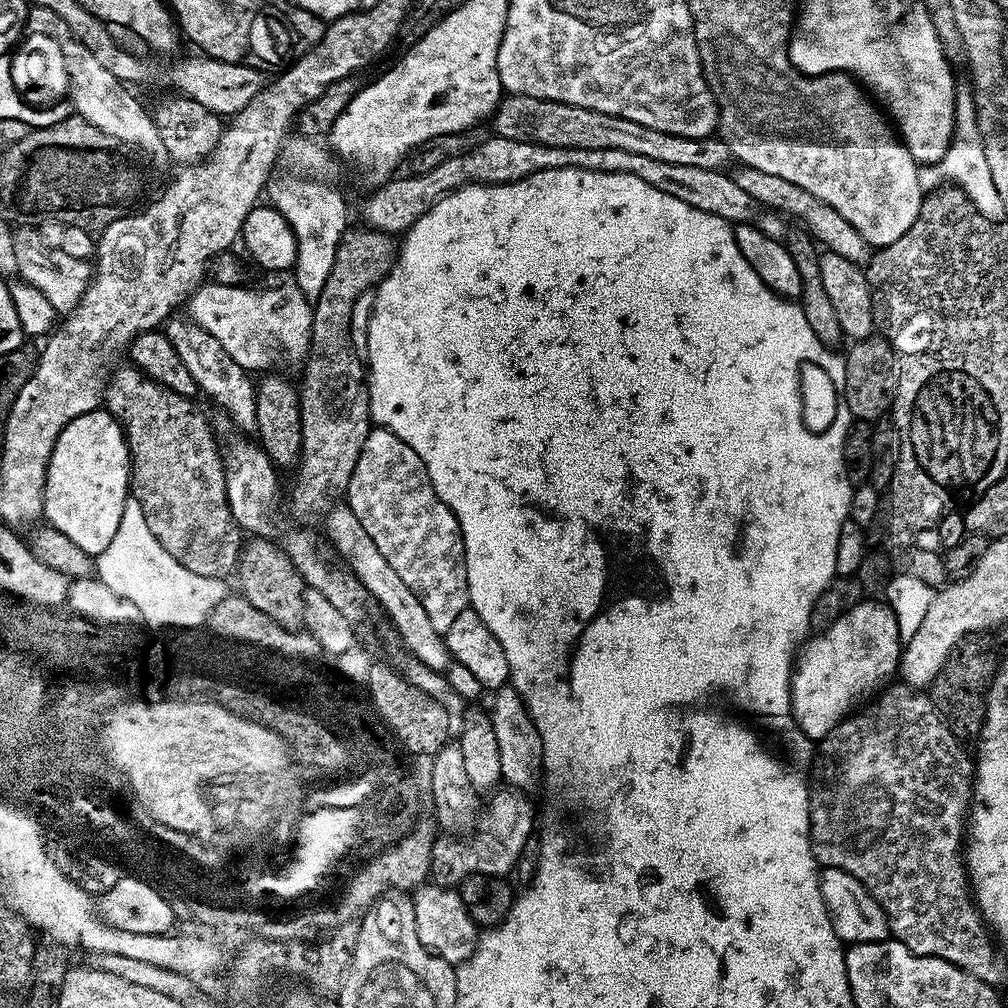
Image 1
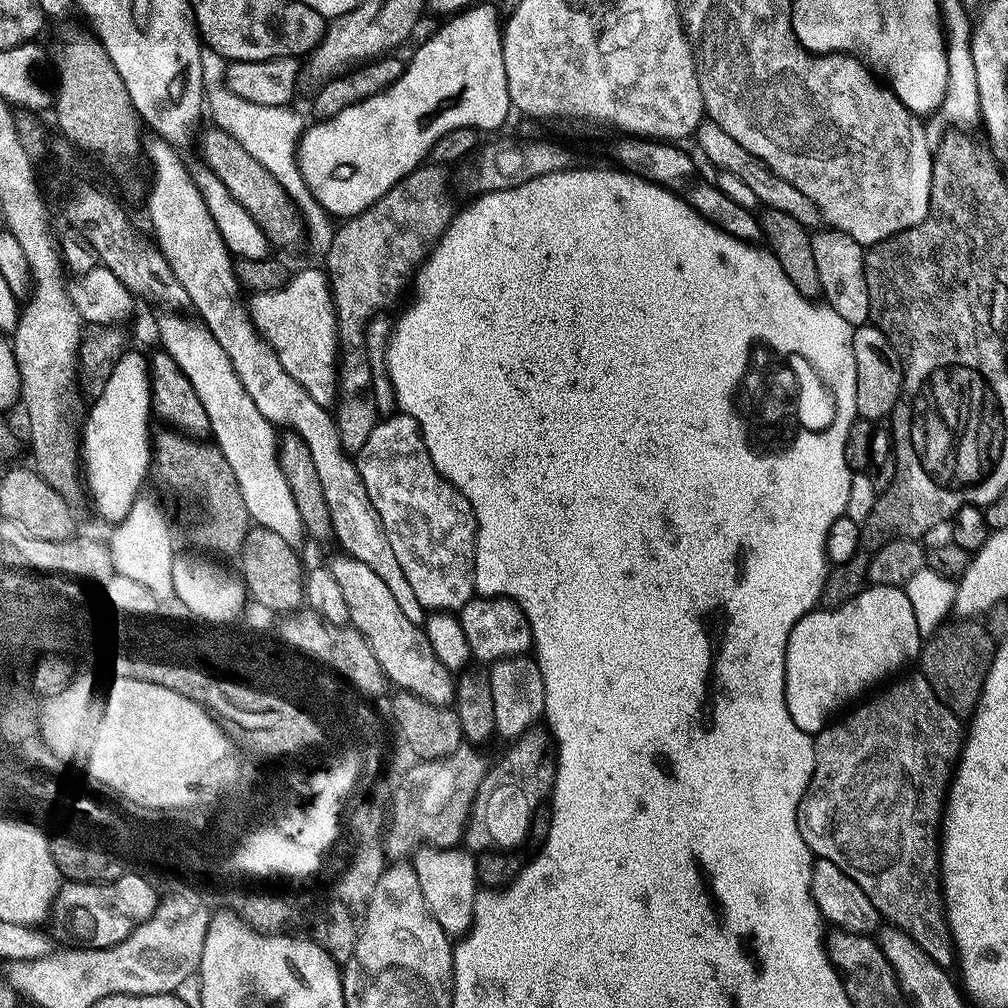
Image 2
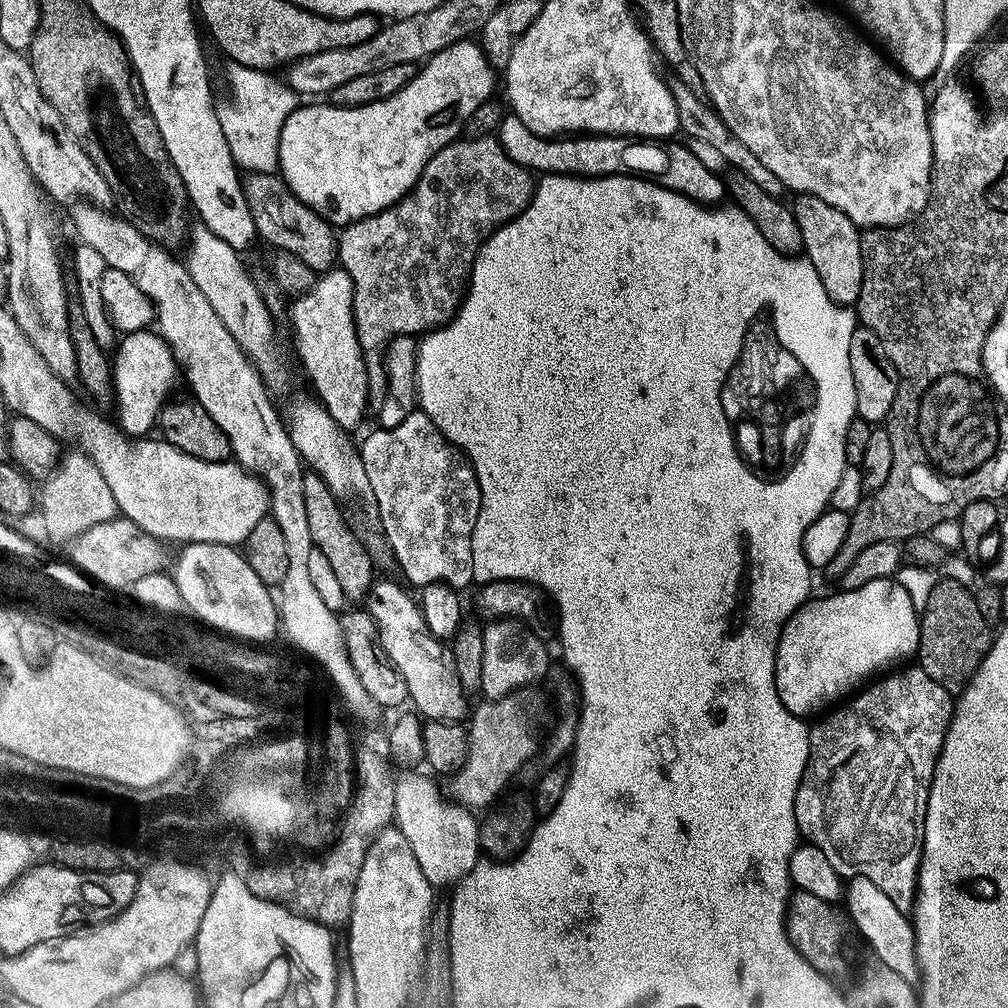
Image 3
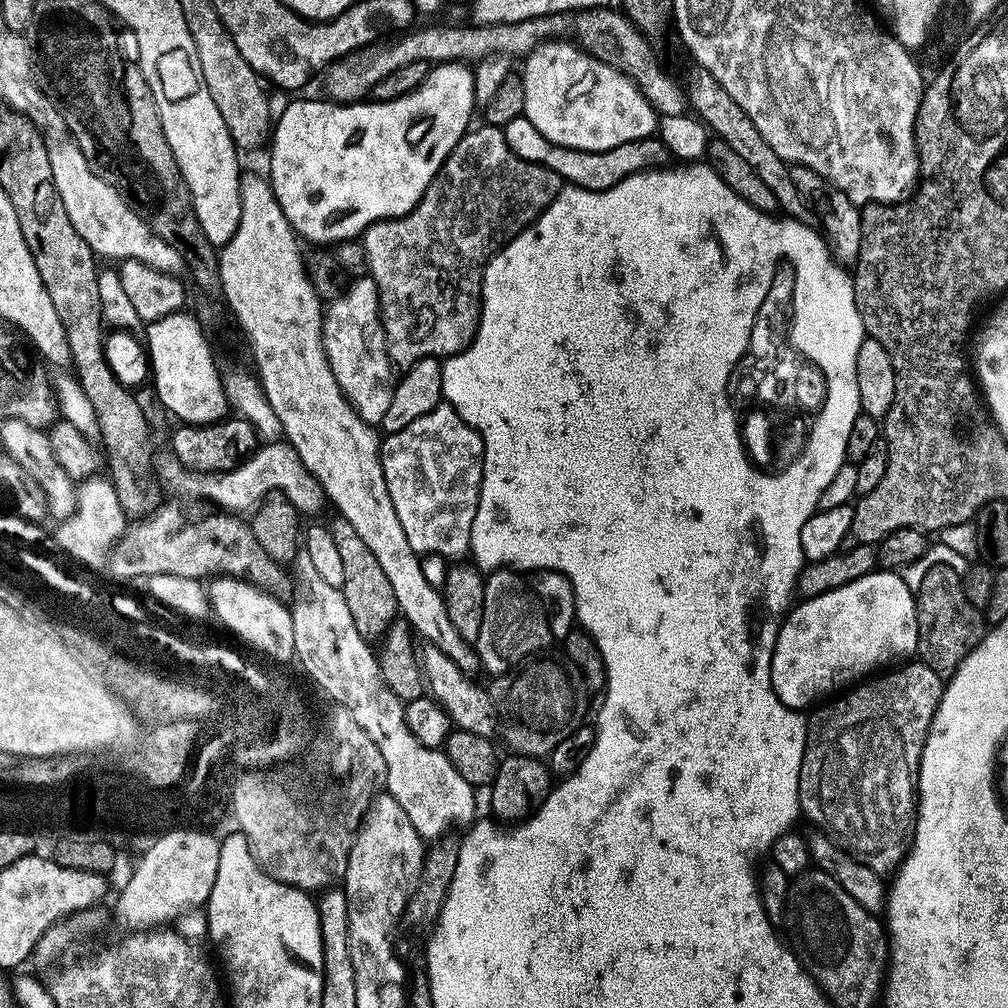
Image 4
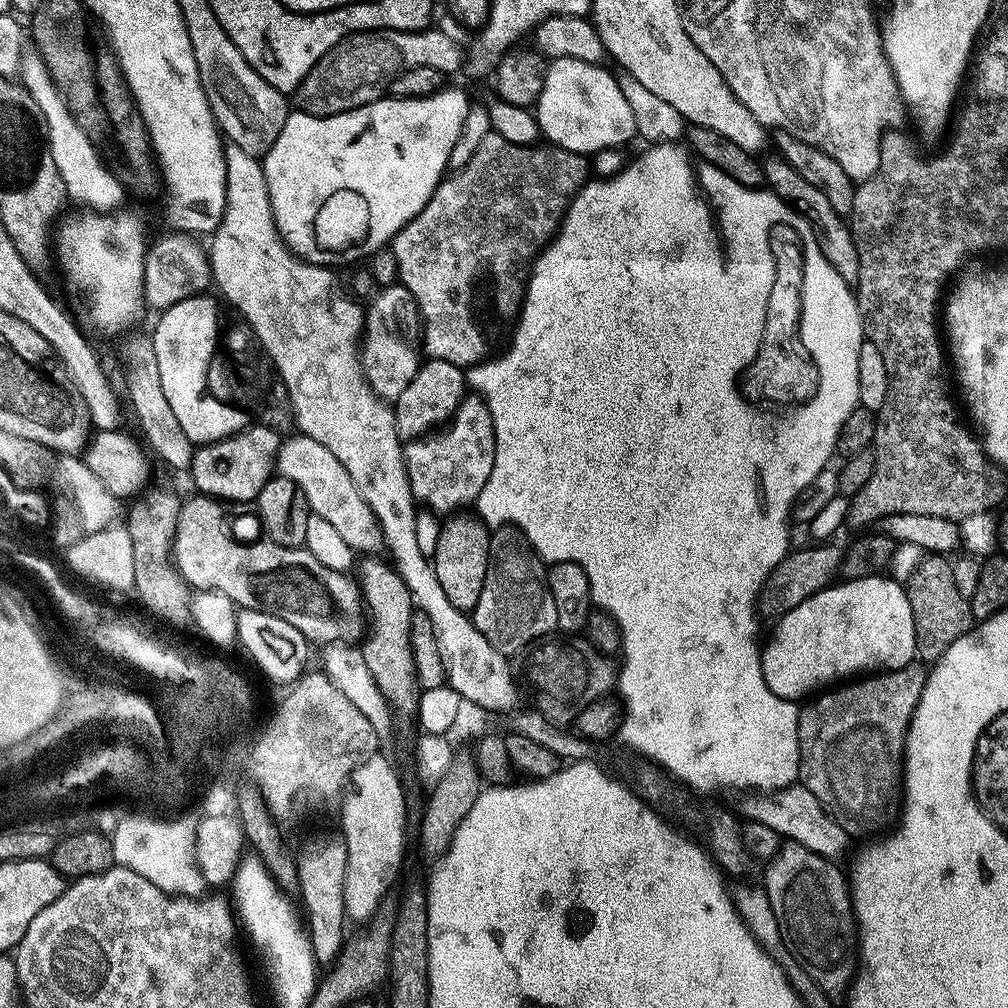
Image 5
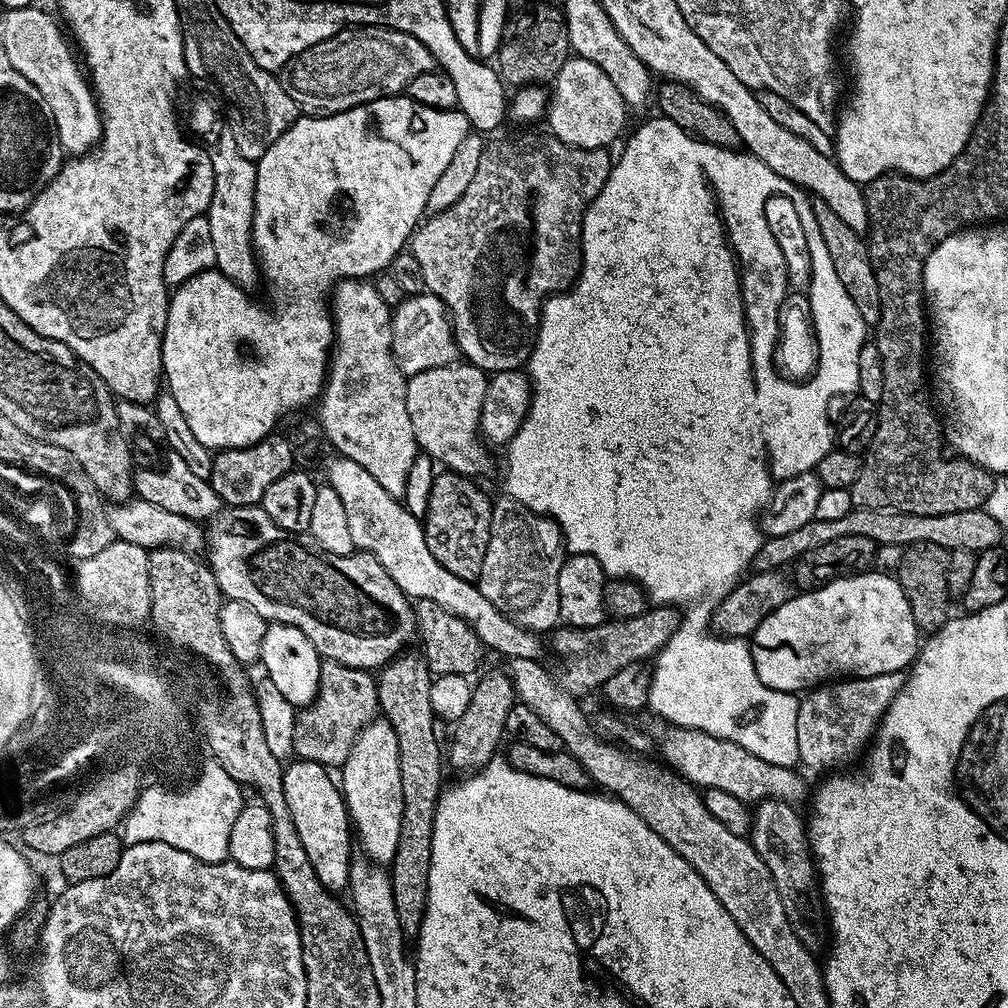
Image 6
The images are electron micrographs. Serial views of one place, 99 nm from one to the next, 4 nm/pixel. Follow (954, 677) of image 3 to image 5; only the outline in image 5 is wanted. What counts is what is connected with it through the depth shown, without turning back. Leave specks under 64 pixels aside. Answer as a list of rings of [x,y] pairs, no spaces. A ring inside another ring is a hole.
[[[928,554],[918,562],[914,574],[906,582],[910,610],[914,614],[914,634],[916,635],[916,654],[921,661],[935,662],[941,654],[950,650],[958,638],[972,631],[974,617],[971,599],[960,589],[956,572],[947,555]]]

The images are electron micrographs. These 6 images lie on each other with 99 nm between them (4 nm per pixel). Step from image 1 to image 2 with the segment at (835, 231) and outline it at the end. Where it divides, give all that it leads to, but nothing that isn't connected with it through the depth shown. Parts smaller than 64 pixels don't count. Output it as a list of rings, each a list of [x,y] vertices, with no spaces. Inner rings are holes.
[[[709,120],[701,121],[694,133],[695,140],[701,152],[714,165],[715,169],[736,174],[755,193],[759,203],[765,209],[782,210],[782,214],[790,214],[790,218],[802,222],[802,226],[806,226],[809,230],[816,230],[816,227],[822,224],[820,208],[814,202],[810,202],[810,198],[806,198],[806,194],[802,194],[802,190],[798,190],[798,186],[786,182],[786,178],[778,178],[778,174],[774,174],[774,170],[767,168],[756,155],[750,154],[744,146],[740,146],[717,123]]]

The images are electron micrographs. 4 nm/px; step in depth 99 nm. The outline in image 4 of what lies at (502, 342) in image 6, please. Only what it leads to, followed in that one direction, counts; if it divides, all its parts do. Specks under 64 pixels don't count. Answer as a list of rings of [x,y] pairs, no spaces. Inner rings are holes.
[[[485,122],[480,126],[481,128],[473,127],[456,143],[454,150],[450,150],[438,174],[434,174],[430,186],[426,186],[420,201],[405,216],[395,216],[392,220],[380,220],[364,231],[362,243],[365,250],[367,275],[372,277],[376,283],[376,290],[380,294],[380,322],[384,325],[384,338],[388,341],[388,356],[392,359],[393,365],[411,366],[428,357],[447,358],[461,352],[475,338],[476,323],[480,321],[480,283],[489,258],[499,252],[508,241],[513,240],[522,229],[531,226],[546,210],[546,206],[550,206],[550,202],[554,202],[560,193],[562,187],[560,176],[554,174],[554,170],[546,166],[538,166],[534,162],[526,162],[518,158],[518,154],[514,154],[514,150],[506,146],[503,127],[496,127]]]

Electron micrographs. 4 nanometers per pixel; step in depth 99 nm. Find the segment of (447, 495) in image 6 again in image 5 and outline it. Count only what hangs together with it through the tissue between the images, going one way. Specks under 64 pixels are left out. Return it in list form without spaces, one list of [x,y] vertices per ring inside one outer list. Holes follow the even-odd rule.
[[[468,514],[449,515],[441,523],[438,546],[431,566],[452,605],[461,610],[471,610],[475,608],[478,598],[482,598],[482,586],[486,582],[490,555],[490,528],[475,515],[464,515]]]

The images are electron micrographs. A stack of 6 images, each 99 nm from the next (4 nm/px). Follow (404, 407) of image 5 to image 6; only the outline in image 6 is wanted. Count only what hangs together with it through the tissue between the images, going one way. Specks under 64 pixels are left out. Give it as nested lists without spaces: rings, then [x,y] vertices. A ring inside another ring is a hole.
[[[457,362],[420,371],[407,381],[407,413],[414,426],[417,447],[449,471],[473,478],[486,475],[494,466],[489,449],[480,443],[479,431],[490,390],[487,373],[473,364]]]

